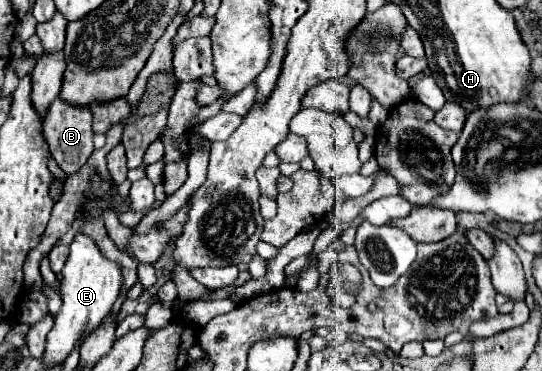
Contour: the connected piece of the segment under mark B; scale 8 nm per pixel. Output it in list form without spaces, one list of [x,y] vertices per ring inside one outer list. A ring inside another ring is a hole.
[[[56,98],[50,104],[50,110],[46,110],[42,132],[48,140],[52,158],[68,176],[78,172],[86,164],[86,160],[90,158],[90,154],[94,150],[94,146],[92,146],[92,136],[94,136],[92,110],[86,106],[70,106],[70,102],[62,102],[62,98]]]

